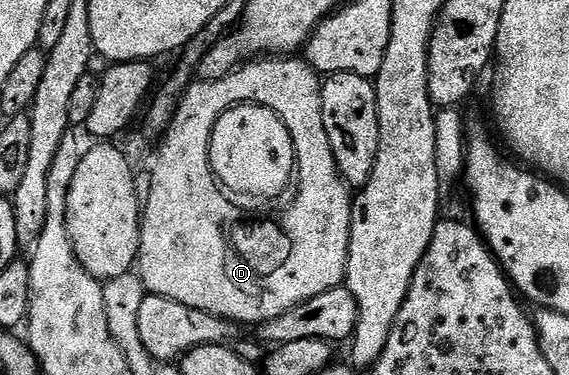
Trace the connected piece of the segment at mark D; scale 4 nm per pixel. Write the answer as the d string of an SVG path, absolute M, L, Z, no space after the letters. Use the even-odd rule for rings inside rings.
M263 57L243 63L238 70L220 81L191 82L182 100L178 102L178 112L174 114L174 119L161 140L162 148L159 149L158 160L154 163L154 176L151 177L148 172L139 170L133 181L137 205L142 208L136 274L149 294L180 301L180 305L188 305L192 309L212 313L216 317L239 325L257 324L256 326L260 327L274 322L287 311L299 307L312 297L320 296L328 289L343 286L352 225L352 191L338 171L338 162L332 153L332 145L328 145L328 133L324 133L322 85L323 80L319 73L302 57ZM222 139L230 143L230 151L234 154L234 159L227 161L226 175L214 175L214 171L221 169L222 163L218 159L210 160L210 147L220 146ZM222 187L234 187L234 203L222 192Z

